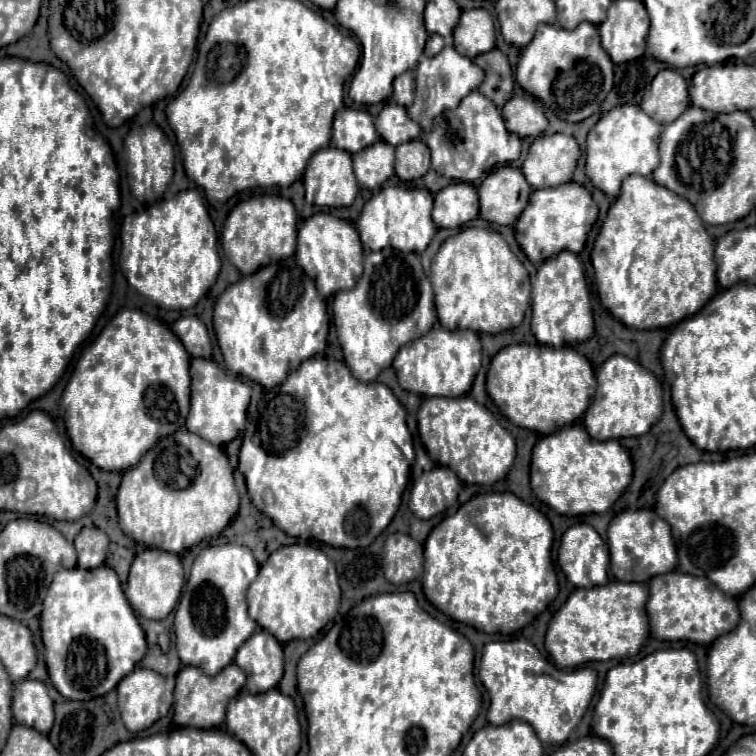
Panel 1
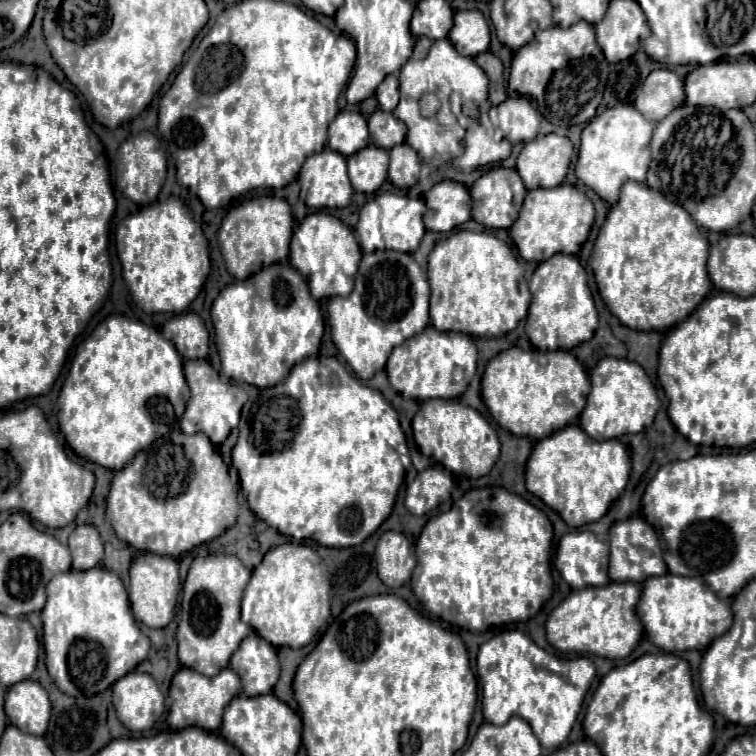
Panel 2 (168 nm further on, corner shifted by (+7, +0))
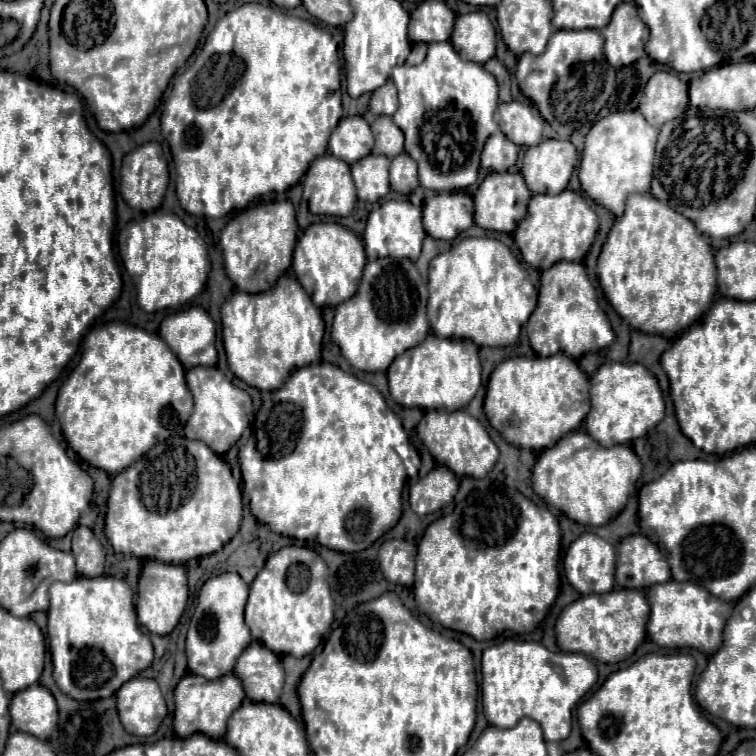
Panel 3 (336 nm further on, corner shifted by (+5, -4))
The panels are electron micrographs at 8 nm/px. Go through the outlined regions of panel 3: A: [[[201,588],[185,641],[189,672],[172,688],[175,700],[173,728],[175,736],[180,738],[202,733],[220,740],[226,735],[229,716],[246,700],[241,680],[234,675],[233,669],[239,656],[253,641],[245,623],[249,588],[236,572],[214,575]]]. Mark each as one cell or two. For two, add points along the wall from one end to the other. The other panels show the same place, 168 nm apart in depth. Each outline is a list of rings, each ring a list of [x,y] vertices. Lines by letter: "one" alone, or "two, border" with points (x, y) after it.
A: two, border (189, 672), (198, 673), (208, 679), (220, 677), (228, 672), (232, 673)

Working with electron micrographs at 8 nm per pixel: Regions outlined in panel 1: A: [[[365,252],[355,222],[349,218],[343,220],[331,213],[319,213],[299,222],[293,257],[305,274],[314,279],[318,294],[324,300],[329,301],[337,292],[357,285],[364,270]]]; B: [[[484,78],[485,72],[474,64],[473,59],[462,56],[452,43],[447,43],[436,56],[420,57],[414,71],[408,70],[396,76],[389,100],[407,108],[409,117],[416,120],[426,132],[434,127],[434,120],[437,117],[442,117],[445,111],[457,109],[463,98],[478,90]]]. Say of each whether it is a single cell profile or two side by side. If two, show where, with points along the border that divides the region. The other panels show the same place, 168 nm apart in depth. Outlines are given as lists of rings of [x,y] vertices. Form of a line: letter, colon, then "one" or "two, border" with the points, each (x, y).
A: one
B: two, border (414, 71), (414, 98), (408, 109)

